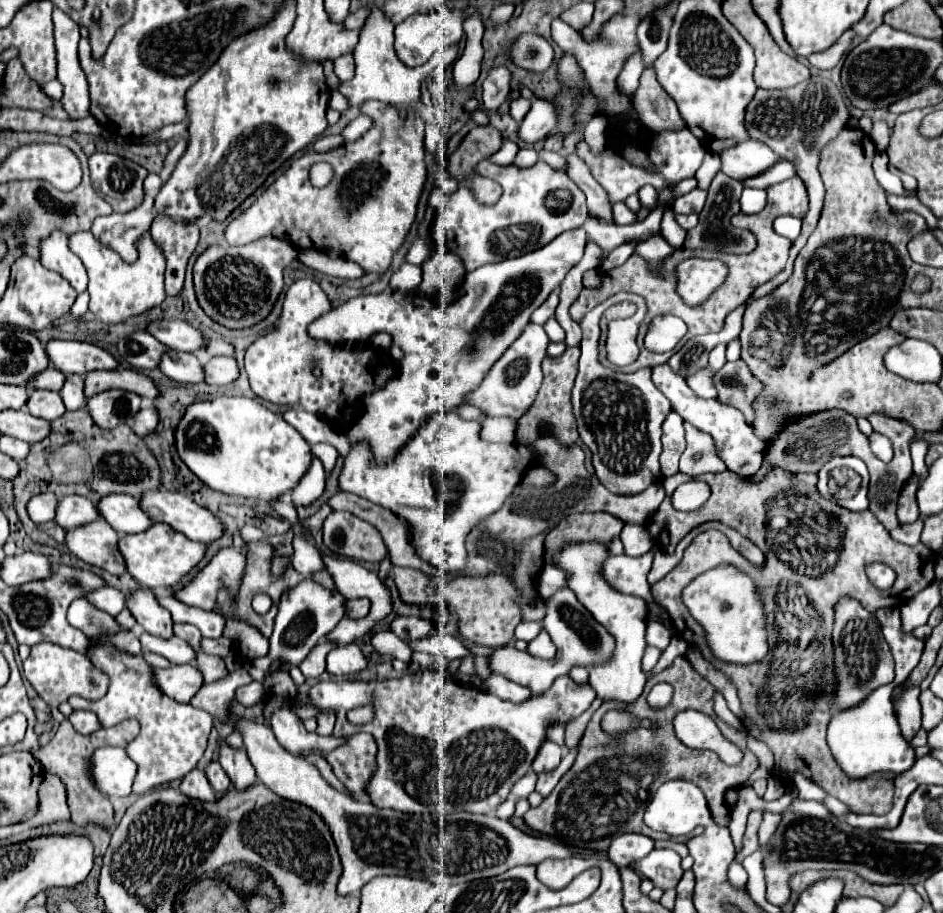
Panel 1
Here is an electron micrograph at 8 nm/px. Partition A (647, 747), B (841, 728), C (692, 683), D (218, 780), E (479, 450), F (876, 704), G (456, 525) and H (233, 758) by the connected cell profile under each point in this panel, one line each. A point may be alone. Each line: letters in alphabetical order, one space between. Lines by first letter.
A C
B F
D
E G
H

